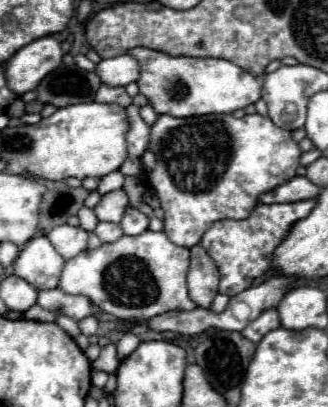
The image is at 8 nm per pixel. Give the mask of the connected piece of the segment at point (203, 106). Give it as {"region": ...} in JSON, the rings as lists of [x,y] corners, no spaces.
{"region":[[[143,47],[131,49],[129,55],[135,55],[135,59],[141,63],[141,77],[137,85],[157,113],[167,113],[171,117],[233,113],[237,109],[245,109],[261,97],[259,79],[227,59],[171,57],[167,53]]]}

